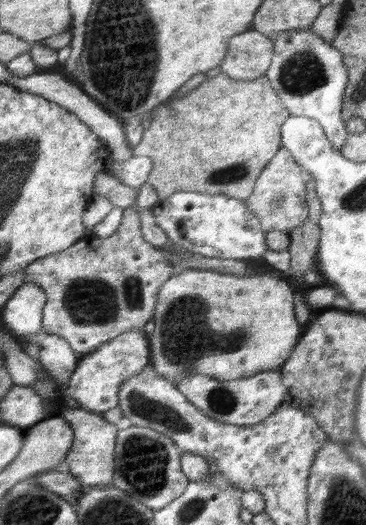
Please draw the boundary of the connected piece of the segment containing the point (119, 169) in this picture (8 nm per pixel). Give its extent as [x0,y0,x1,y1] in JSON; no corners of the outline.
[109,155,153,189]

